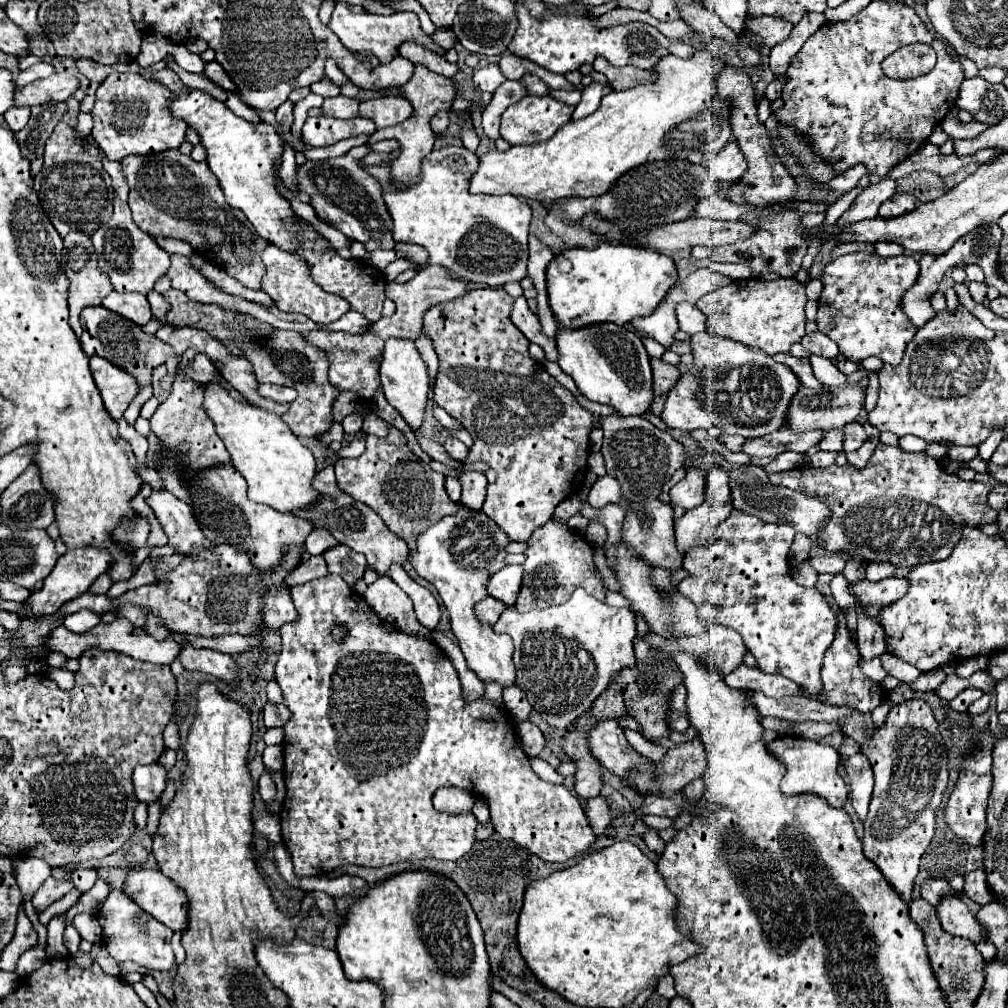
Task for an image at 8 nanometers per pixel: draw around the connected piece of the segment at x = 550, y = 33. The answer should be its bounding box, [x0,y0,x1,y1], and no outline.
[507,1,671,75]

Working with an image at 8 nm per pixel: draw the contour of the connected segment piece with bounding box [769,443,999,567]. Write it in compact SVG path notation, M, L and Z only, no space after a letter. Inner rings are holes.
M877 445L869 463L863 469L853 465L831 465L827 469L815 467L795 467L783 473L771 473L771 483L783 485L789 489L799 489L807 495L819 497L833 509L833 517L827 523L825 531L819 533L819 543L829 551L845 551L849 555L861 555L867 561L889 561L897 567L913 567L919 563L947 559L961 539L965 525L979 527L995 523L999 511L987 505L987 487L977 481L963 481L955 473L947 473L939 461L927 453L911 453L901 447Z

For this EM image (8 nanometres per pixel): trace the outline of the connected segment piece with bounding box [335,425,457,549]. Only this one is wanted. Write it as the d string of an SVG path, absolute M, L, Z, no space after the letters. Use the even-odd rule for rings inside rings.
M389 425L385 439L367 435L367 449L361 457L337 459L335 475L339 487L379 513L385 525L407 541L409 549L415 547L415 537L419 533L427 531L443 515L457 513L457 505L447 497L445 477L411 453L405 435L393 425Z

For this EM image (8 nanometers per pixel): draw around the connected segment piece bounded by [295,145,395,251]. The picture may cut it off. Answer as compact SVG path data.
M369 145L353 147L351 153L321 159L321 161L305 161L297 165L297 189L311 195L311 207L315 209L317 217L323 219L327 225L343 231L349 239L365 243L367 251L375 249L391 249L395 245L391 237L391 217L381 197L381 185L363 171L359 159L369 153Z

